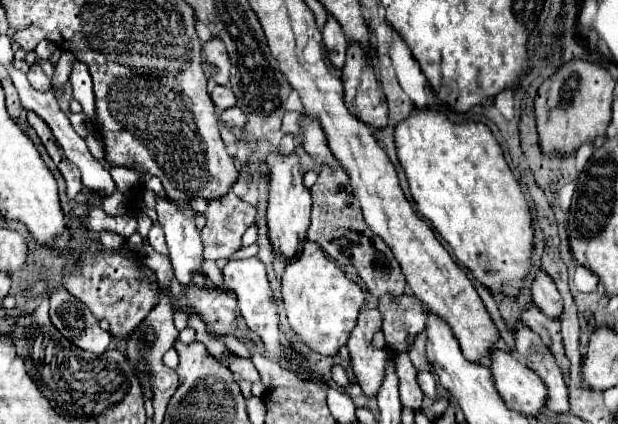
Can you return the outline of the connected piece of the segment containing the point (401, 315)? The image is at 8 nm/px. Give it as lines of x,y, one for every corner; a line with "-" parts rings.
388,294
380,298
378,310
384,318
382,332
388,346
396,352
408,352
414,336
426,326
428,314
424,310
424,304
412,294
402,294
400,298

